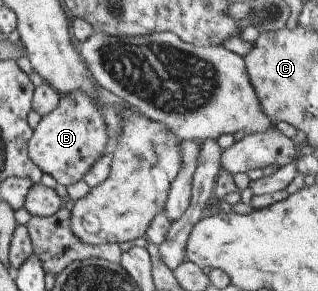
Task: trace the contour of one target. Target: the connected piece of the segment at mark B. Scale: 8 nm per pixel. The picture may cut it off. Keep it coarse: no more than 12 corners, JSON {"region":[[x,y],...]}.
{"region":[[60,95],[26,151],[66,187],[105,154],[106,124],[89,95]]}

